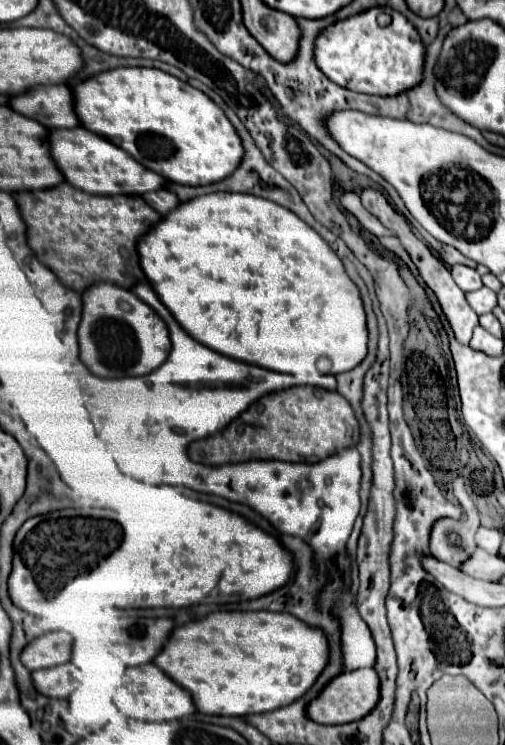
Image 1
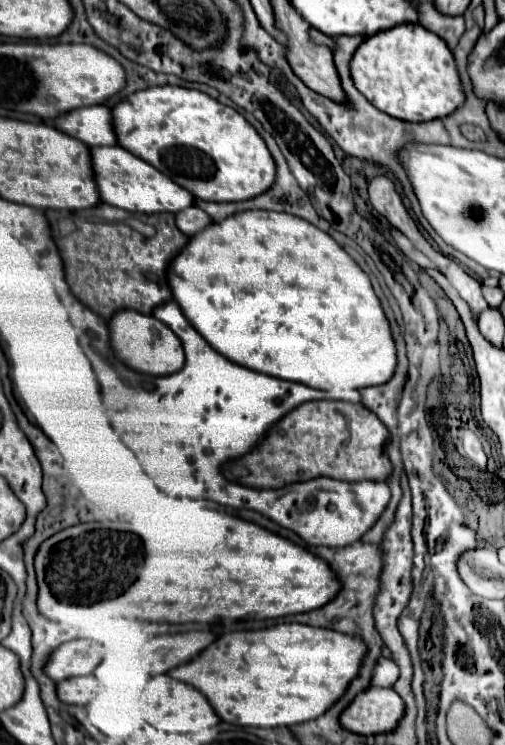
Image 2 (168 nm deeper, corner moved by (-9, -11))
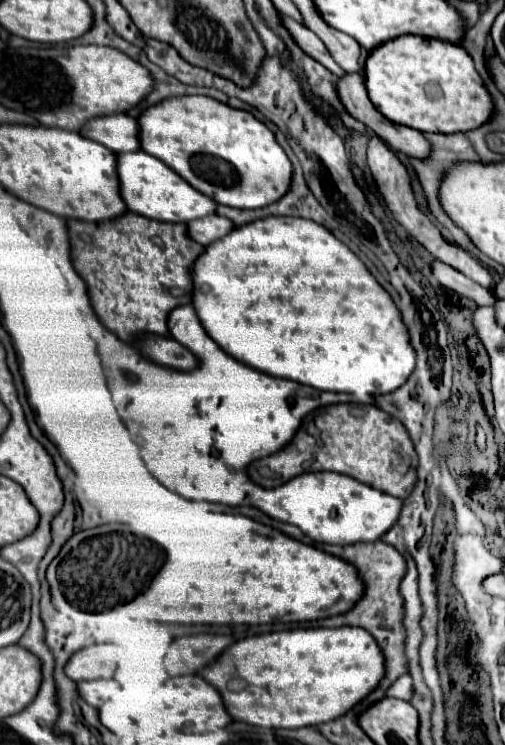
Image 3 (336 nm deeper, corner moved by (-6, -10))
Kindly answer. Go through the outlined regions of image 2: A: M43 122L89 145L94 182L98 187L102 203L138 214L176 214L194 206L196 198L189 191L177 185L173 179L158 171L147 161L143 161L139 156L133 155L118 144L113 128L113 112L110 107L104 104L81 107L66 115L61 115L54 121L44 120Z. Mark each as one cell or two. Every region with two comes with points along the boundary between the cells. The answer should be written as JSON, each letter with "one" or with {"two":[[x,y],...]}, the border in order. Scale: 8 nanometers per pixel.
{"A":{"two":[[117,144],[92,146],[90,148]]}}

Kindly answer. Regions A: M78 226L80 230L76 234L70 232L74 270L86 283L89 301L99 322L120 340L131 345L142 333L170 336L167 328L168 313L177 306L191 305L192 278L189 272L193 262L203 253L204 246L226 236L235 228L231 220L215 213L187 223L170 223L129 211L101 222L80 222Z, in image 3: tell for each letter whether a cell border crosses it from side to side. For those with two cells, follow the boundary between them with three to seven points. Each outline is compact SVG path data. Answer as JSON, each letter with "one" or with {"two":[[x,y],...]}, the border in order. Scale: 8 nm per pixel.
{"A":{"two":[[187,223],[187,233],[203,246]]}}

